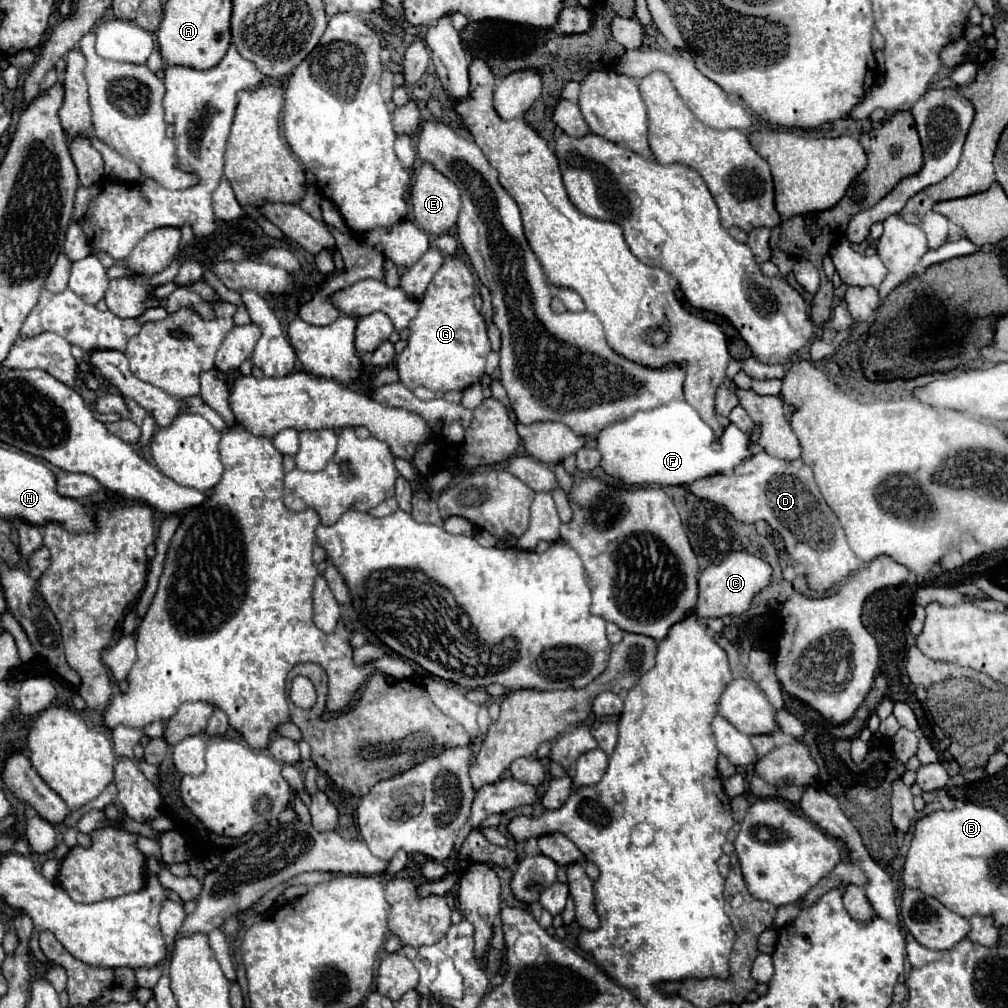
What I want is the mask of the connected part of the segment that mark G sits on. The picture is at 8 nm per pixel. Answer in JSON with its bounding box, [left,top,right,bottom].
[397,257,491,391]

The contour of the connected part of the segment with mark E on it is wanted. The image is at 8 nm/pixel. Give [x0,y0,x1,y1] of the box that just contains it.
[411,163,461,235]

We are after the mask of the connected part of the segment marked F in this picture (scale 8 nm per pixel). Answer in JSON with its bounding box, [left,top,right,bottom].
[597,401,761,487]

